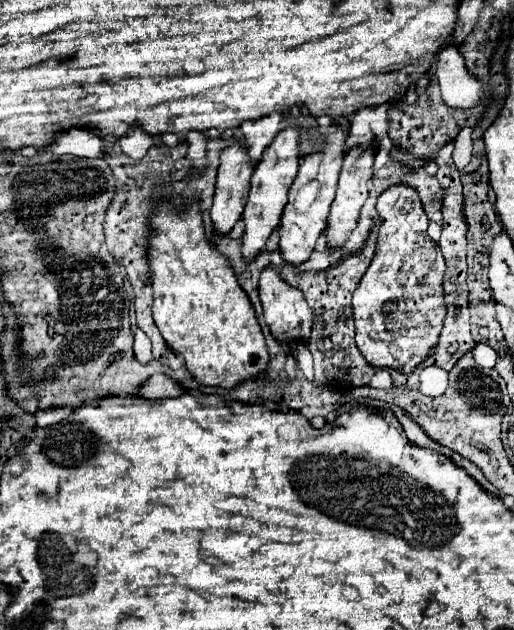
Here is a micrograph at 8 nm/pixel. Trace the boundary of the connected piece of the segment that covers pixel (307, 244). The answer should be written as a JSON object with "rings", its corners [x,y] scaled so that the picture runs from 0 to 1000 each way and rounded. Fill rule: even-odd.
{"rings":[[[658,200],[654,210],[630,219],[623,241],[591,248],[584,254],[580,279],[564,298],[564,317],[553,330],[549,356],[545,356],[545,403],[549,403],[549,413],[560,419],[580,422],[595,416],[615,390],[619,375],[634,362],[642,324],[654,311],[654,289],[658,289],[658,273],[665,267],[665,254],[669,254],[673,219],[677,213],[669,213],[669,206]]]}

